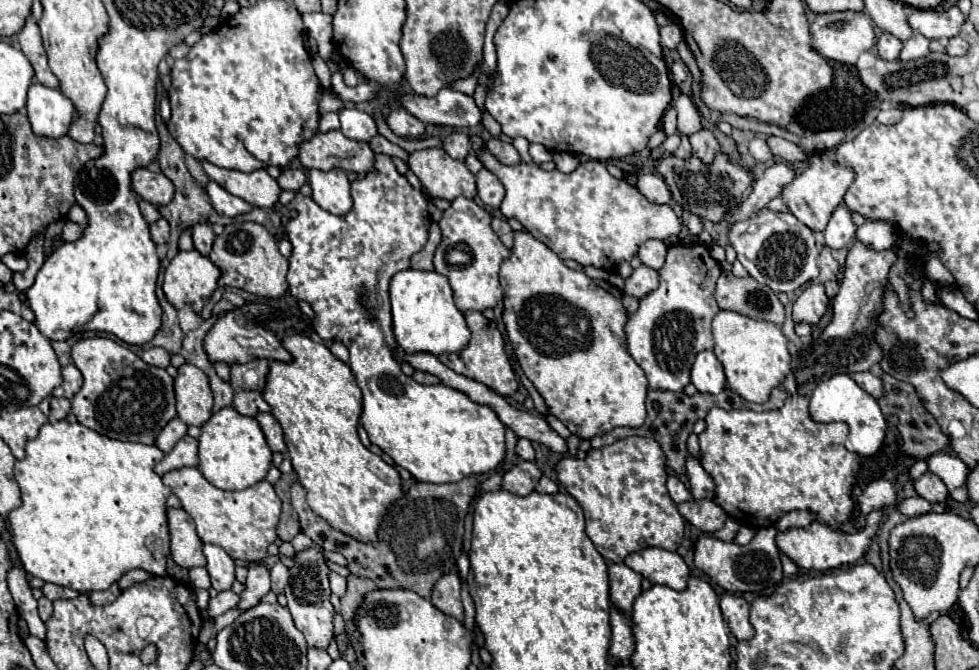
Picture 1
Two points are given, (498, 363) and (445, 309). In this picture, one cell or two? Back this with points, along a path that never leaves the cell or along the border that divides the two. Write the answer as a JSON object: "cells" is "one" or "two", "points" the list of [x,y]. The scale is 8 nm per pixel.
{"cells":"two","points":[[438,356],[445,353],[456,353],[457,351],[461,351],[461,349],[464,349],[469,344],[470,331],[467,327],[464,314]]}

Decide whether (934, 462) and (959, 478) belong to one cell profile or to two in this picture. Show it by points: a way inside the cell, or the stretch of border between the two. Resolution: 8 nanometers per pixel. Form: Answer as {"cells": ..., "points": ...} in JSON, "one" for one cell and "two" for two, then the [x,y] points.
{"cells":"one","points":[[947,468]]}

